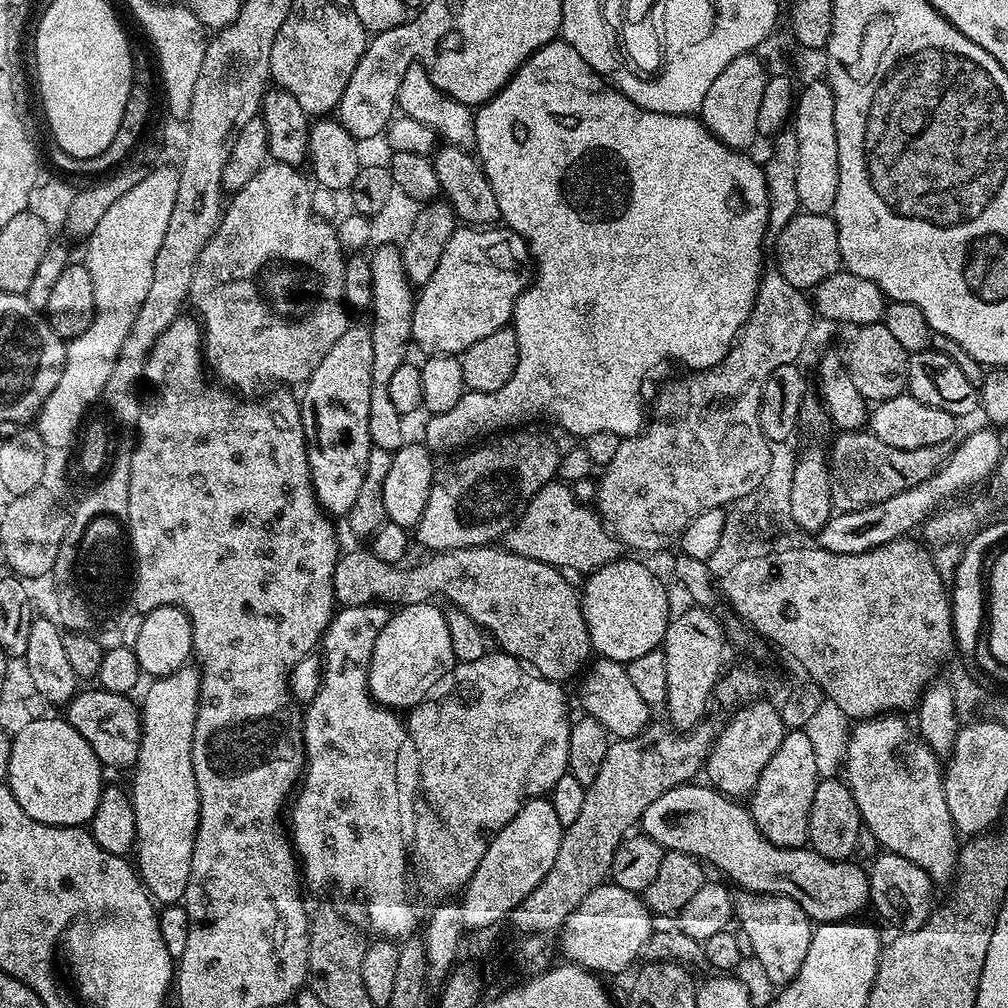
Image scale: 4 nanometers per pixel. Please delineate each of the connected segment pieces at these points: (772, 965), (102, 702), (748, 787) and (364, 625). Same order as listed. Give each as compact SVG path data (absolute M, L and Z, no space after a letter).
M743 890L732 892L732 910L735 923L740 923L739 931L747 947L748 944L752 947L765 978L775 986L789 984L798 970L802 970L802 962L806 962L806 954L810 950L814 922L806 910L802 910L802 906L789 896L753 894Z
M93 686L77 691L66 705L66 719L86 742L90 742L90 750L100 760L105 769L131 769L138 758L138 750L142 746L142 726L140 725L140 708L131 704L131 699L122 694L114 694L106 689Z
M756 698L739 705L732 712L732 721L724 729L719 729L715 743L709 750L706 761L707 783L729 798L751 797L752 791L758 786L762 770L766 770L766 762L770 762L770 758L774 758L774 750L782 746L786 729L780 709L775 703L764 699Z
M373 602L371 604L367 604L366 606L350 606L349 608L340 608L339 611L337 611L336 615L332 617L332 621L330 622L330 626L323 634L322 637L322 675L320 677L320 689L316 691L314 694L314 698L312 701L307 704L307 706L303 709L302 712L302 743L304 745L304 771L302 773L302 779L299 781L298 784L298 791L295 793L294 799L291 801L290 804L290 812L292 808L292 828L290 824L290 839L292 842L293 848L296 849L296 855L300 861L300 871L302 873L302 880L305 885L309 889L312 888L333 888L334 891L337 892L340 896L345 896L346 899L348 899L348 908L346 907L346 912L349 917L353 921L358 922L359 927L361 929L367 930L369 928L370 931L373 932L372 936L382 939L382 940L390 940L393 942L403 942L409 937L413 935L412 932L415 930L416 927L421 927L422 924L422 916L420 920L420 912L418 909L415 908L414 905L411 904L412 896L410 893L408 893L408 880L410 884L410 852L409 849L406 847L406 836L404 840L404 816L402 813L400 813L400 784L398 781L396 781L396 763L400 760L400 751L403 750L404 744L406 748L406 724L403 719L400 720L395 711L390 708L385 708L382 704L377 704L376 700L372 696L372 691L368 689L368 669L367 666L370 661L372 661L372 651L374 650L374 642L378 638L378 634L382 630L382 626L386 626L386 622L388 621L388 617L390 615L389 609L384 609L385 605L380 602Z

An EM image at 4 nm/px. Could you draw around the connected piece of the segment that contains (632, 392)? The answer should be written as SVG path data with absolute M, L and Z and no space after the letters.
M562 38L550 41L529 56L528 61L508 79L504 89L479 105L474 113L475 155L494 190L494 198L498 198L500 220L519 234L532 252L534 279L518 298L512 311L511 327L516 329L520 351L514 378L510 378L510 382L506 382L506 386L497 392L465 391L458 406L429 415L422 436L423 443L436 454L455 453L467 449L476 442L471 440L479 436L491 437L505 430L516 430L527 425L524 424L527 420L536 420L539 416L544 420L553 420L558 427L580 438L587 438L599 431L610 431L621 438L637 435L645 427L644 404L640 401L644 379L663 360L681 360L688 370L707 370L722 363L736 343L740 327L754 306L760 277L766 268L764 240L768 236L768 183L763 167L755 164L743 151L727 148L695 115L671 116L640 108L605 77L599 76L584 61L582 54L578 54L578 50L574 50L574 46Z

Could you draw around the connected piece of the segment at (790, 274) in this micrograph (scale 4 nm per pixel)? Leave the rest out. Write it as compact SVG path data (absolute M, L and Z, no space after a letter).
M803 210L796 213L790 222L775 237L776 264L775 267L790 282L790 286L801 290L814 290L830 274L841 271L842 261L838 246L838 230L836 221L831 215L810 214Z

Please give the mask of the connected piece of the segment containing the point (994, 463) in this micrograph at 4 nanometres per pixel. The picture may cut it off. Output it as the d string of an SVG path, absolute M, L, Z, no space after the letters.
M988 426L983 427L970 433L960 445L957 443L948 455L948 461L930 478L926 478L926 482L902 494L894 494L894 498L886 498L886 502L878 502L874 506L866 506L853 512L836 512L818 534L819 547L834 554L862 554L866 550L874 550L886 542L907 537L911 528L919 529L933 512L953 499L951 496L955 492L972 488L975 484L983 485L995 472L1000 464L1000 457L1006 452L999 434L996 433L999 431Z

